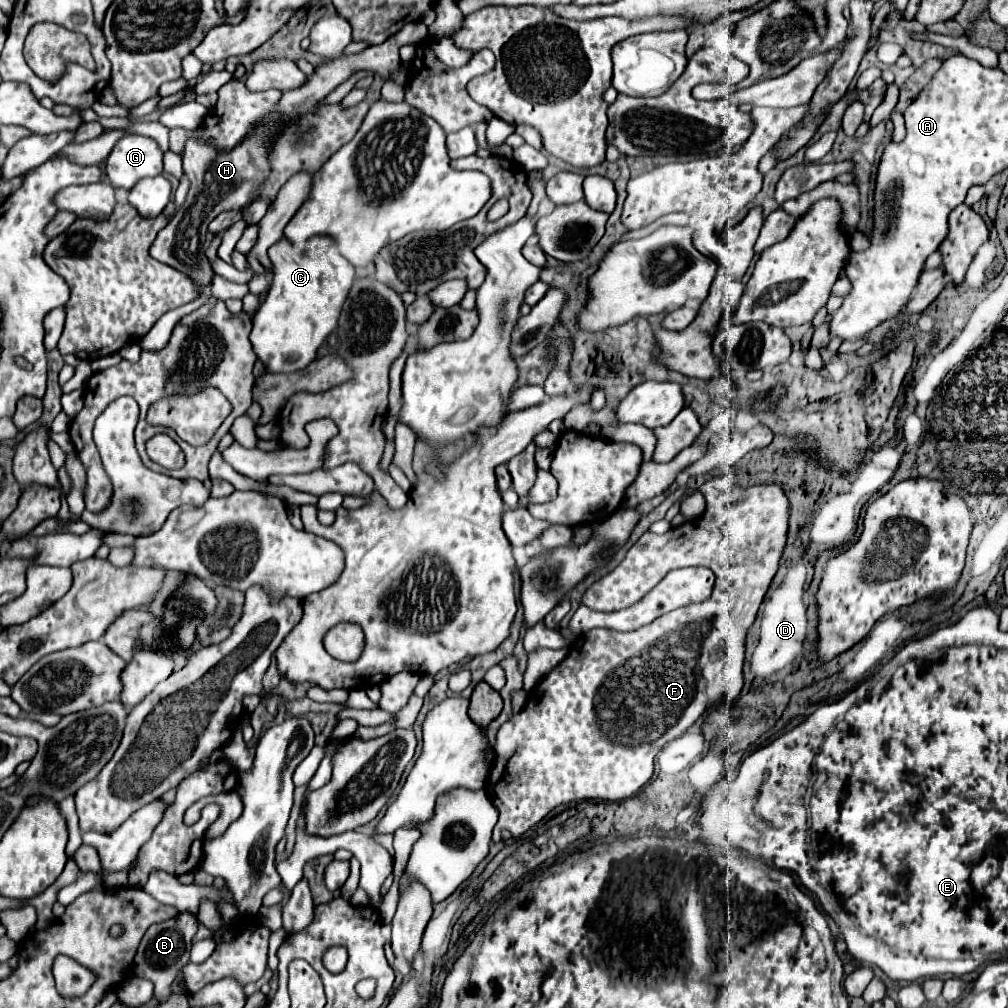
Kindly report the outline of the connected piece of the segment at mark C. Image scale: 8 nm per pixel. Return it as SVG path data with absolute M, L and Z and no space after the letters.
M314 236L302 246L296 246L286 238L282 238L280 242L270 246L268 256L272 260L272 286L268 290L264 304L254 314L250 342L254 346L258 360L266 366L266 372L272 374L298 372L316 360L320 346L338 326L342 304L354 280L354 268L350 266L350 262L346 262L346 258L342 258L342 254L336 248L336 242L328 236Z

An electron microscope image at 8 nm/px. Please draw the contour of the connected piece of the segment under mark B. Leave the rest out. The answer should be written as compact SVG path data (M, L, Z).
M178 912L178 916L158 922L150 926L138 946L138 954L134 958L134 972L138 976L150 978L154 982L154 996L156 1000L164 1000L170 994L170 984L176 978L176 972L190 962L190 948L192 948L192 938L198 932L198 918L194 914Z

